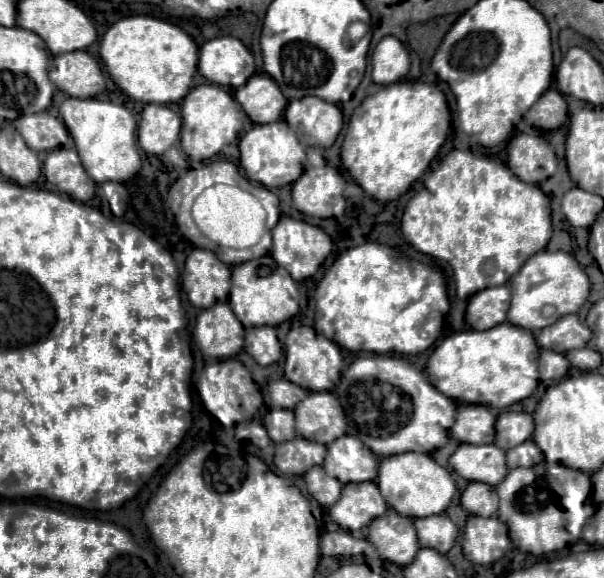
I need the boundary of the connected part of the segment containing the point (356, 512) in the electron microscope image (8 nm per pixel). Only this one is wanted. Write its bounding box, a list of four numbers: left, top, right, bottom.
[329,481,387,531]

